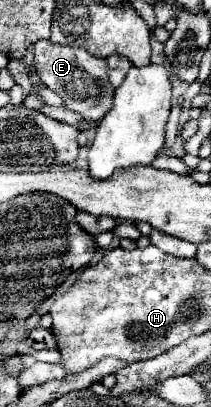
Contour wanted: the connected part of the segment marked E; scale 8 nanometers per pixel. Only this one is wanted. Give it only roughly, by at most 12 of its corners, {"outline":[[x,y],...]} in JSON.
{"outline":[[34,45],[42,83],[86,121],[112,107],[104,59]]}

